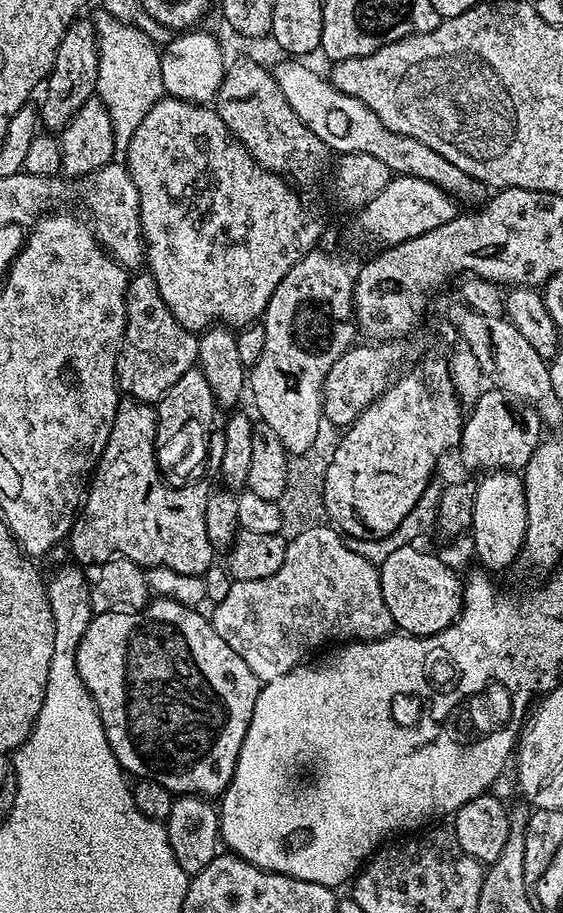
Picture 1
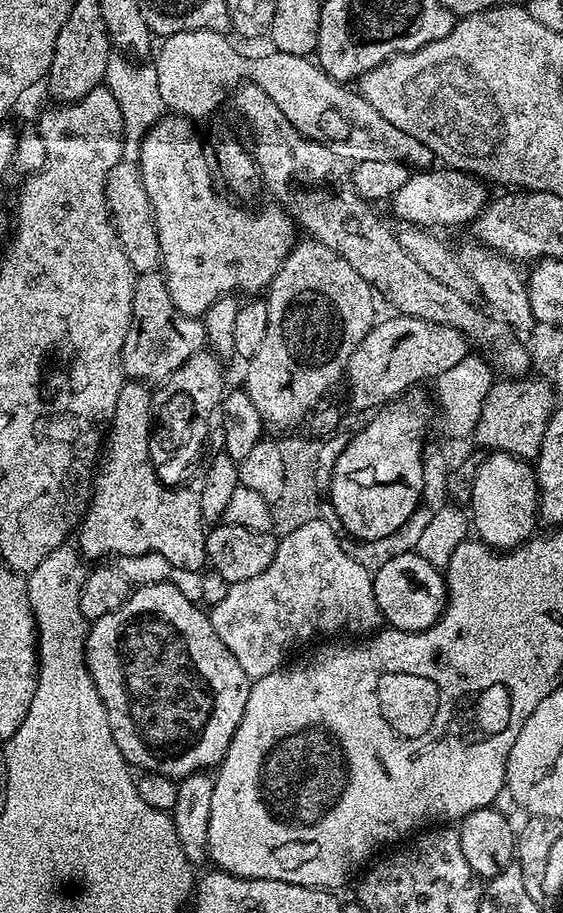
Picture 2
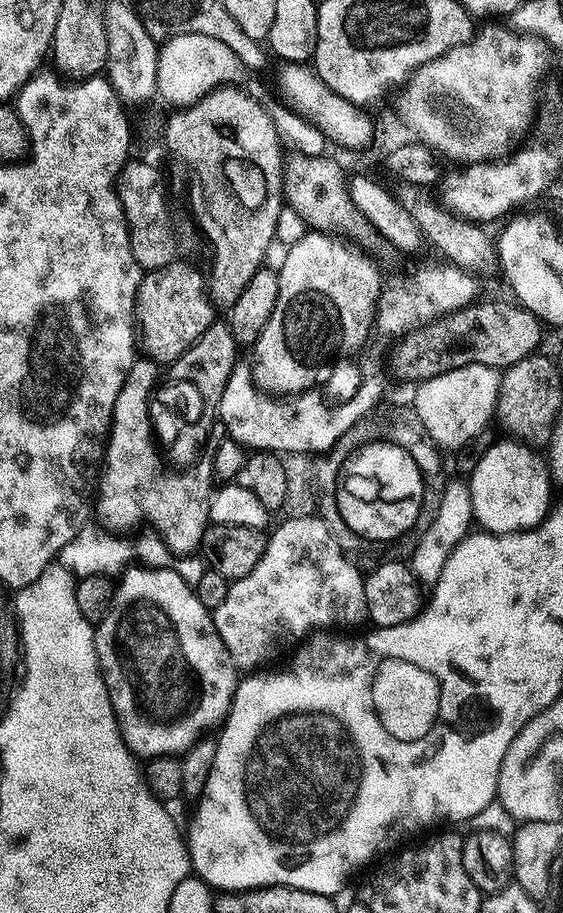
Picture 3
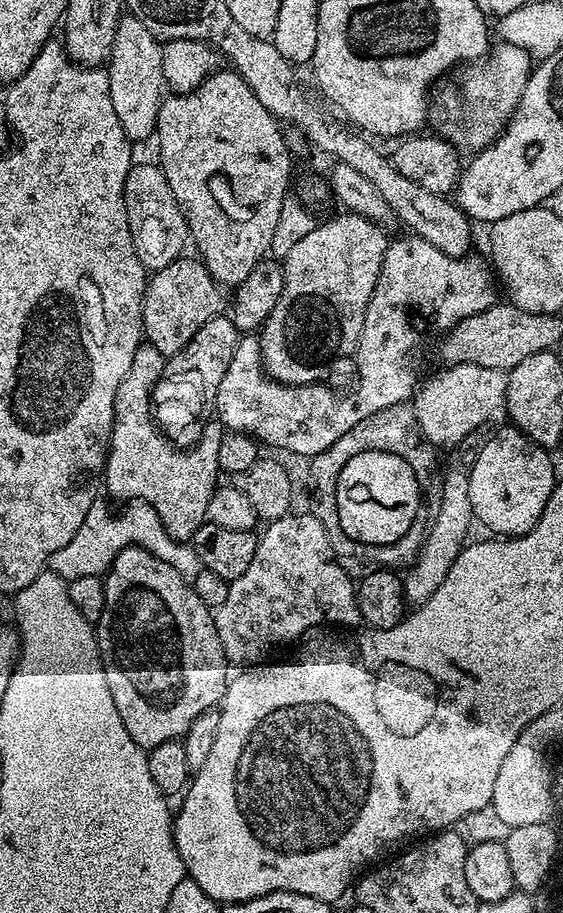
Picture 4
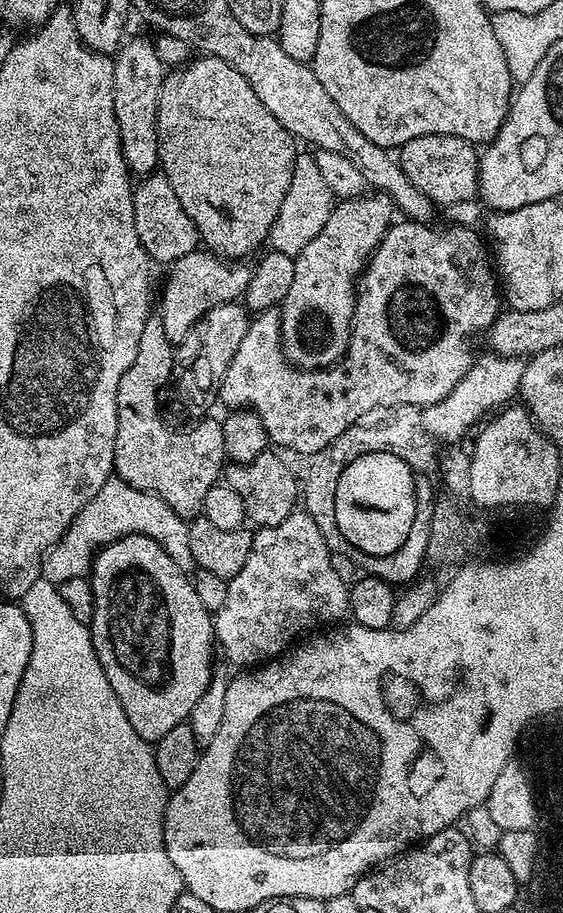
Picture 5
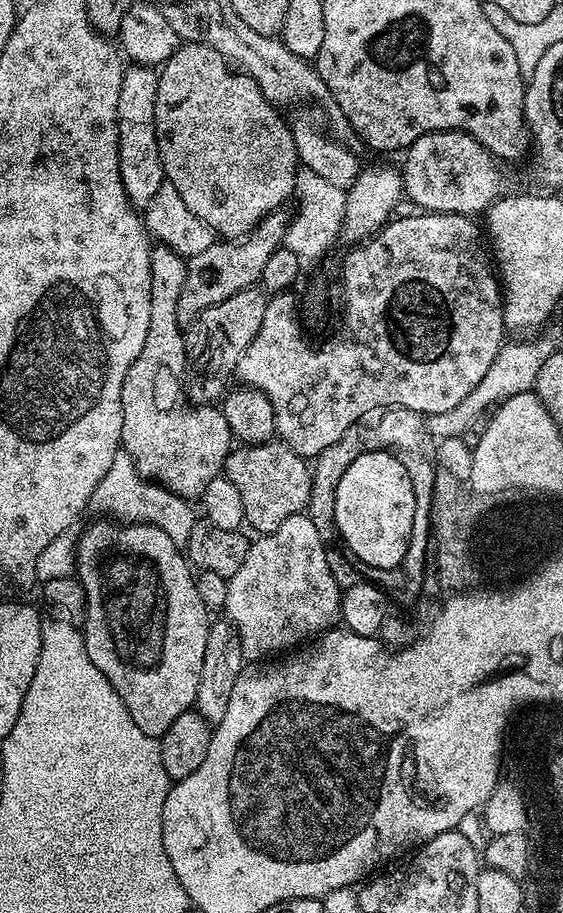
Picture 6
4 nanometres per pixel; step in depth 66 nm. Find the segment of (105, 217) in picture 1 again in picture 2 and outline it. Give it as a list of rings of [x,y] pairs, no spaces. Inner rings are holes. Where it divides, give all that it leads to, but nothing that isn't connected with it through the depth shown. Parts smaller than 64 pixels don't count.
[[[123,159],[118,162],[118,166],[110,170],[106,178],[106,202],[122,250],[126,258],[130,258],[133,268],[137,273],[157,271],[161,267],[161,262],[156,223],[150,206],[150,198],[146,198],[146,186],[142,184],[142,174],[137,161]]]

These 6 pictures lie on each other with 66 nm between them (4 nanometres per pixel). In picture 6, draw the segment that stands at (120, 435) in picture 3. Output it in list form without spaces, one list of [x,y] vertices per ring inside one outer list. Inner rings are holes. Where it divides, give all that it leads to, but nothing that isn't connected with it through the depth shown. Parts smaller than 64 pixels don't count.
[[[157,243],[152,249],[152,257],[150,258],[150,270],[152,271],[152,289],[150,290],[150,330],[146,330],[146,342],[142,346],[138,358],[134,358],[134,362],[130,366],[130,370],[126,370],[126,378],[122,382],[122,438],[120,439],[122,450],[132,456],[134,466],[146,477],[156,484],[168,488],[174,494],[184,497],[185,500],[192,502],[199,498],[206,490],[206,486],[210,486],[210,482],[214,482],[216,476],[221,475],[224,470],[224,459],[234,447],[234,437],[230,426],[226,422],[223,411],[219,407],[213,406],[208,402],[200,402],[197,408],[191,408],[184,401],[184,368],[186,372],[186,357],[184,354],[184,338],[185,333],[182,331],[182,325],[178,318],[178,298],[180,291],[184,285],[186,278],[186,270],[188,269],[185,257],[180,256],[174,250],[167,248],[165,244]]]

